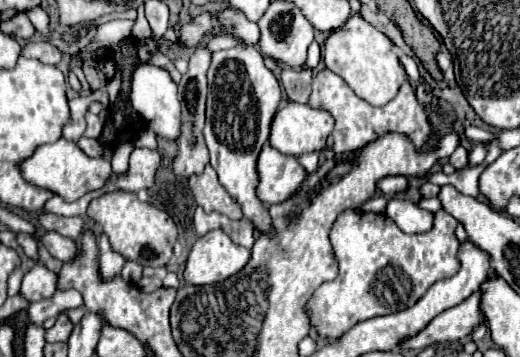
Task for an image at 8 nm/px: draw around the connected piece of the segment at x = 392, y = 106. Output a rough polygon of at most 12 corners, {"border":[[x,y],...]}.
{"border":[[324,68],[308,104],[328,110],[340,130],[336,154],[386,132],[408,134],[416,148],[434,138],[408,82],[374,108]]}

